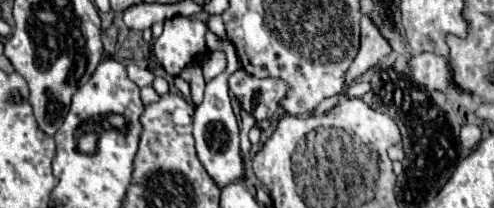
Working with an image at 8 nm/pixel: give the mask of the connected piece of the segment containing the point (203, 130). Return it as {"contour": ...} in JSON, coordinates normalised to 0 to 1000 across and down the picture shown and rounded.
{"contour":[[[439,361],[427,399],[419,399],[415,418],[415,476],[411,495],[395,524],[395,563],[391,563],[391,659],[395,659],[395,697],[399,697],[399,745],[403,774],[411,784],[411,803],[419,813],[419,832],[431,851],[431,870],[451,899],[468,870],[492,870],[492,774],[488,774],[488,716],[484,716],[484,611],[480,611],[480,572],[476,543],[468,524],[468,476],[464,476],[464,409],[460,380],[464,361]]]}

